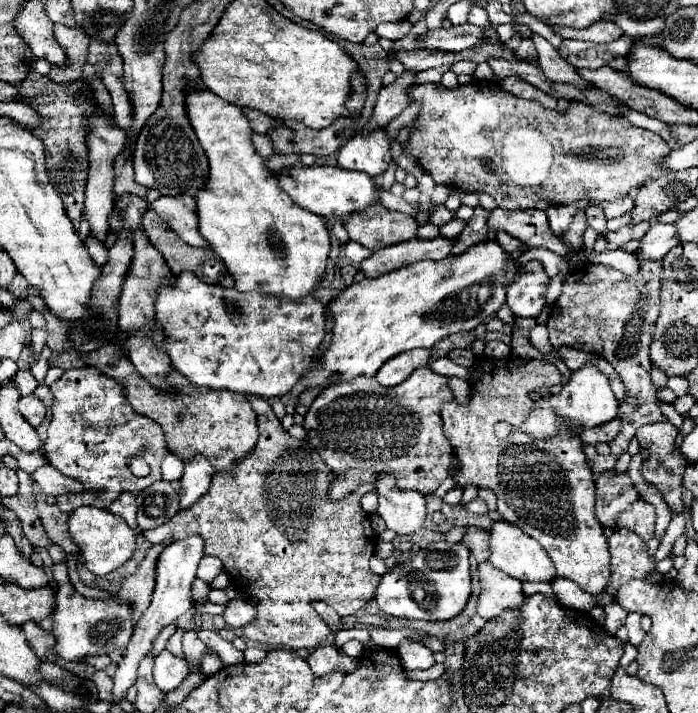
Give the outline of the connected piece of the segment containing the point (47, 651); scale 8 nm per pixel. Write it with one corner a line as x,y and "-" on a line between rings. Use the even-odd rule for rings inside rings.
26,622
26,624
22,624
22,630
24,630
24,634
26,634
26,640
28,640
30,648
34,650
34,654
36,654
40,660
48,658
48,660
54,660
54,662
56,662
56,658
54,658
54,654
52,654
52,648
54,648
54,636
52,636
52,634
44,632
36,622

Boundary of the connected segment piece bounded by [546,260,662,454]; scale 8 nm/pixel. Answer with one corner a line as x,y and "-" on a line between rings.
640,260
640,272
636,276
624,276
606,264
586,264
564,280
562,294
552,306
546,322
550,342
554,348
570,346
576,350
588,350
602,354
618,372
626,386
626,396
618,406
620,434
610,442
614,454
622,454
628,448
630,438
642,424
650,424
662,418
656,406
654,384
650,380
650,344
654,324
660,308
660,282
662,262

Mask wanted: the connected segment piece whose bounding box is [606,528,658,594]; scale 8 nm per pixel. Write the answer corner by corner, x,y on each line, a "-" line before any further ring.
628,528
614,530
608,536
610,556
612,556
612,574
610,584
606,584
608,594
616,594
624,582
632,578
648,578
656,570
656,558
648,554
646,542

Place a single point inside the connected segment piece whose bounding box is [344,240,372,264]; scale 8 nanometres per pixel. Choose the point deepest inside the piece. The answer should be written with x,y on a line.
355,252

